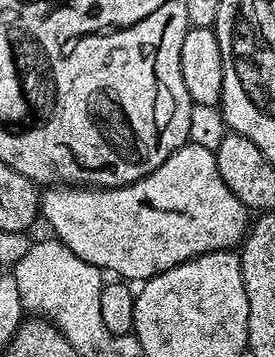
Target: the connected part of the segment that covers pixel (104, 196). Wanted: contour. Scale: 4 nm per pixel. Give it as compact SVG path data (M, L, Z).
M186 143L179 151L175 151L162 165L155 167L155 171L151 175L147 175L130 185L121 185L117 189L99 189L96 187L46 188L41 198L41 217L43 221L46 221L53 228L53 231L51 231L52 236L70 248L75 255L79 255L80 259L94 264L95 267L102 271L108 271L110 269L113 275L129 283L134 283L133 281L144 283L151 280L155 275L159 275L171 267L181 265L184 261L189 261L192 257L198 257L204 253L214 253L220 249L236 250L242 244L242 241L244 241L247 230L251 225L250 210L245 208L245 204L230 191L227 183L223 183L223 179L219 175L216 152L207 147L199 147L192 143Z

